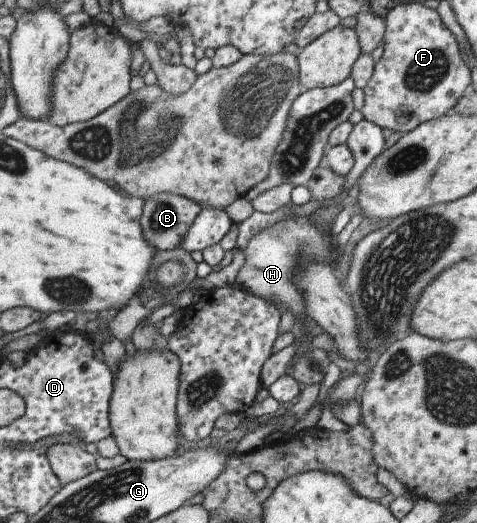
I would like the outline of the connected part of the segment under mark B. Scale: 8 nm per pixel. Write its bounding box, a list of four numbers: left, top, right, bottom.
[140,192,199,250]

